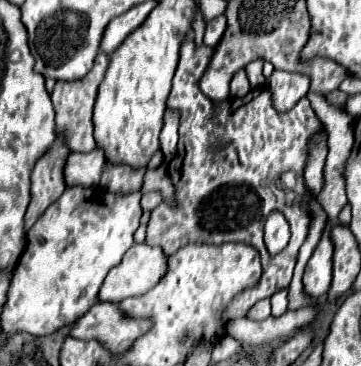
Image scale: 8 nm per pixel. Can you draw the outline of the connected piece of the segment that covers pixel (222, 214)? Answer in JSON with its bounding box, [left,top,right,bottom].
[146,39,324,321]

